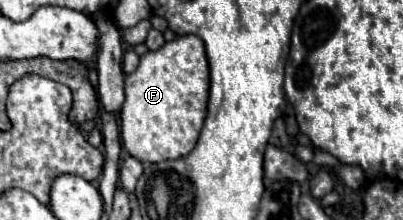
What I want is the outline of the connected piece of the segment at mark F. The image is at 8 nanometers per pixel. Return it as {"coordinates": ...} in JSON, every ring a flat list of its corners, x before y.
{"coordinates":[[183,35,165,43,157,51,141,55,137,69,125,75,125,103,121,107,121,139,125,151,141,163,159,163,167,159,179,159,187,155,199,137,207,115,209,99,209,65,205,57,205,45,197,35]]}

